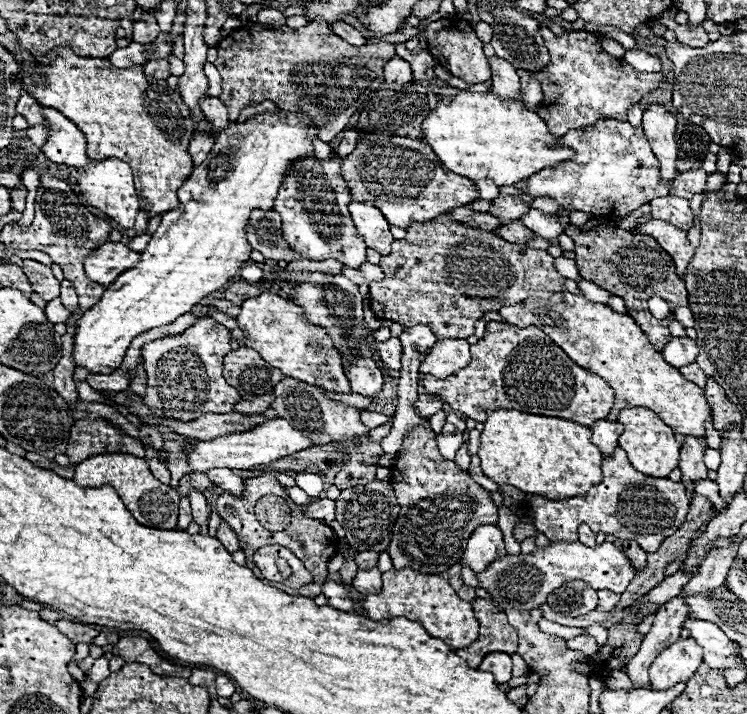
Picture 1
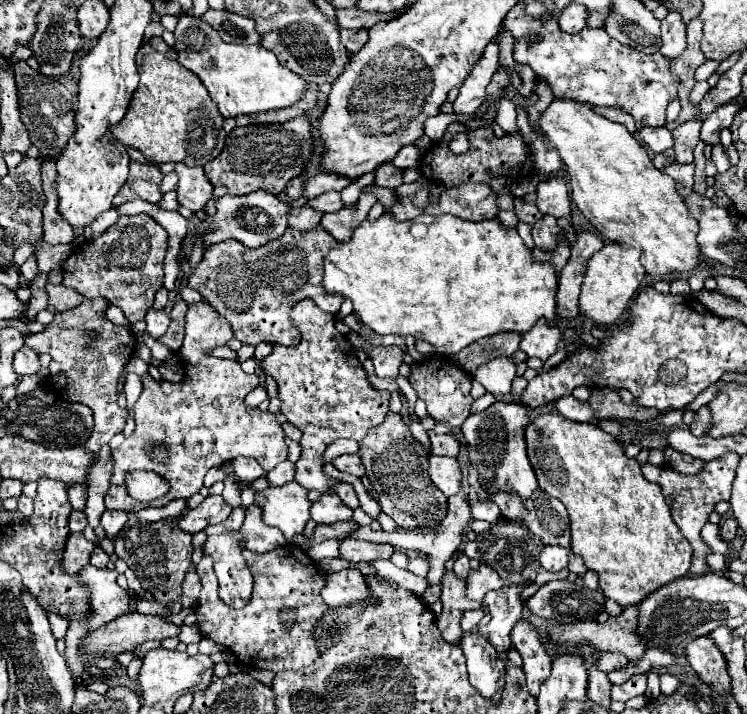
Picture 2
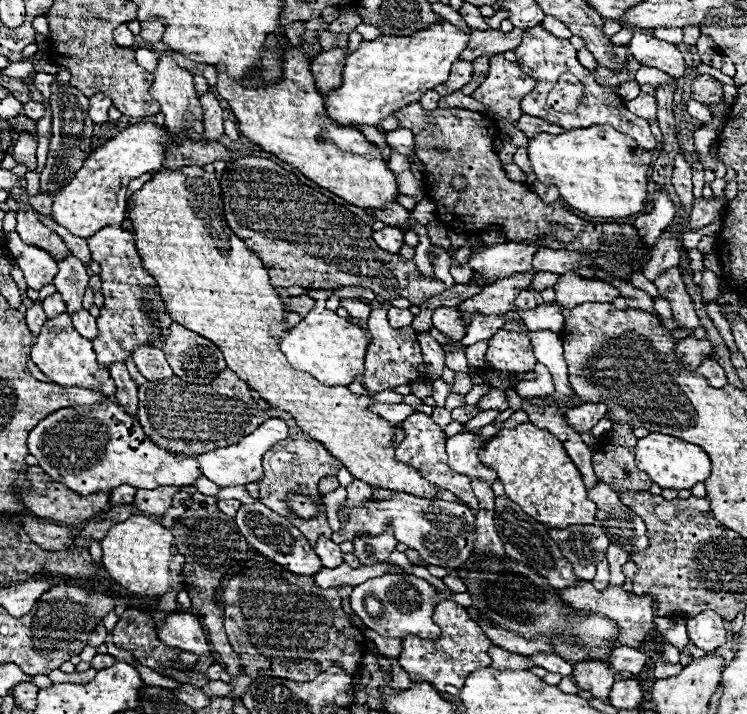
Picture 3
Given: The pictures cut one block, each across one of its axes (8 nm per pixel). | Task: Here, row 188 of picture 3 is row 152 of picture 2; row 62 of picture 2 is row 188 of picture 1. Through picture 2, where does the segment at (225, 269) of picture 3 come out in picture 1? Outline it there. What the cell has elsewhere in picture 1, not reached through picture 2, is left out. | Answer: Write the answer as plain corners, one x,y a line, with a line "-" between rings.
68,46
52,50
48,54
48,60
52,62
50,66
38,64
38,68
44,72
44,76
48,80
46,88
32,86
30,72
26,72
22,76
24,88
42,106
56,108
84,132
84,136
88,140
86,154
90,160
100,162
100,160
108,160
108,158
118,158
118,160
130,164
132,172
134,172
136,190
140,196
140,206
142,206
142,210
146,210
150,214
150,218
162,216
164,212
176,208
178,186
184,180
188,180
188,176
192,174
190,170
194,166
192,156
188,152
190,140
194,136
194,120
192,120
190,108
182,102
180,94
172,92
172,96
170,96
170,88
166,86
164,80
148,82
140,66
114,68
114,66
110,66
110,62
106,58
80,58

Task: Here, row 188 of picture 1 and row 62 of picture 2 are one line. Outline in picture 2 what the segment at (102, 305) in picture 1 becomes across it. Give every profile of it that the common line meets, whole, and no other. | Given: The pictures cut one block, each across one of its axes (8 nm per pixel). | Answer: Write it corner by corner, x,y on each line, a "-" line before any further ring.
192,14
178,16
174,36
176,36
174,48
178,52
178,62
202,80
202,84
210,92
212,102
218,106
224,118
288,108
296,104
302,98
304,90
308,88
308,84
304,84
300,76
296,76
288,68
282,68
276,56
266,48
226,44
206,20
196,18

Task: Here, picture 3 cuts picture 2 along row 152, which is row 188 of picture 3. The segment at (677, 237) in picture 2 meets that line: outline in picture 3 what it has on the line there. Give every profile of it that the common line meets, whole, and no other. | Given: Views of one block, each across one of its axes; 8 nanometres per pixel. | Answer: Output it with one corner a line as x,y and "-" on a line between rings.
612,126
568,130
560,136
538,134
530,138
528,156
542,184
556,184
560,196
592,218
628,218
640,214
648,200
648,168
652,152

